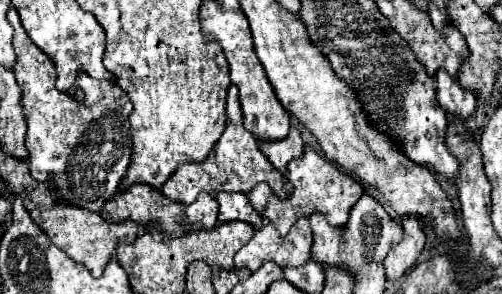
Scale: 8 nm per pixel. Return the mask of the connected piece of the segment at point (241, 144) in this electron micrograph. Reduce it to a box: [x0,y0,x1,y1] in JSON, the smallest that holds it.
[162,85,292,203]

